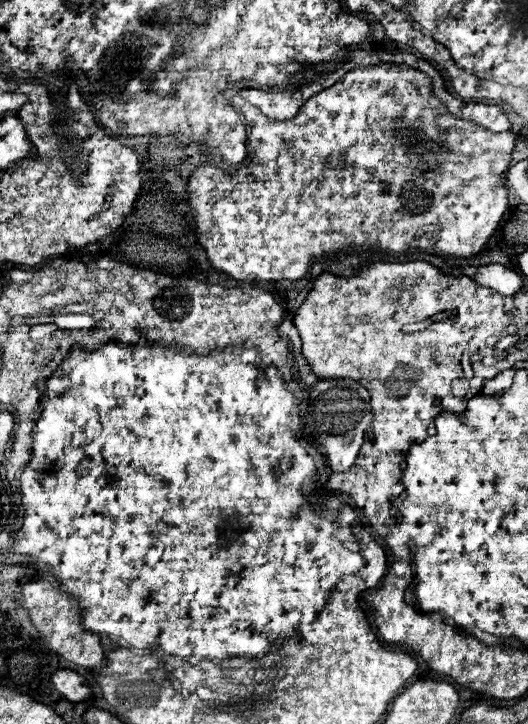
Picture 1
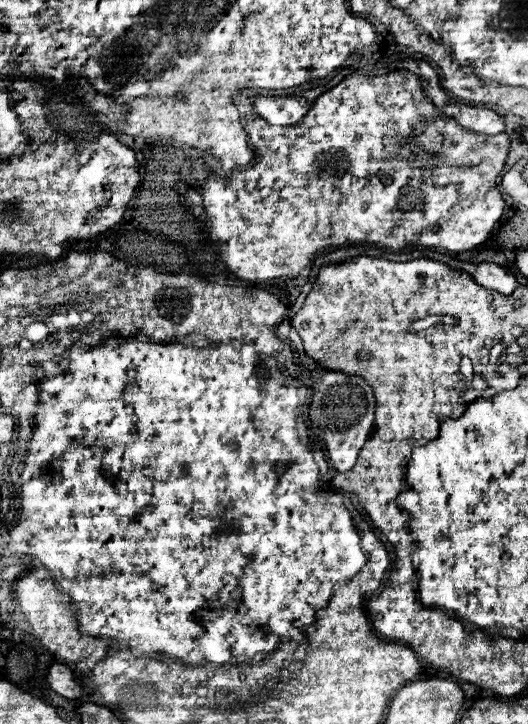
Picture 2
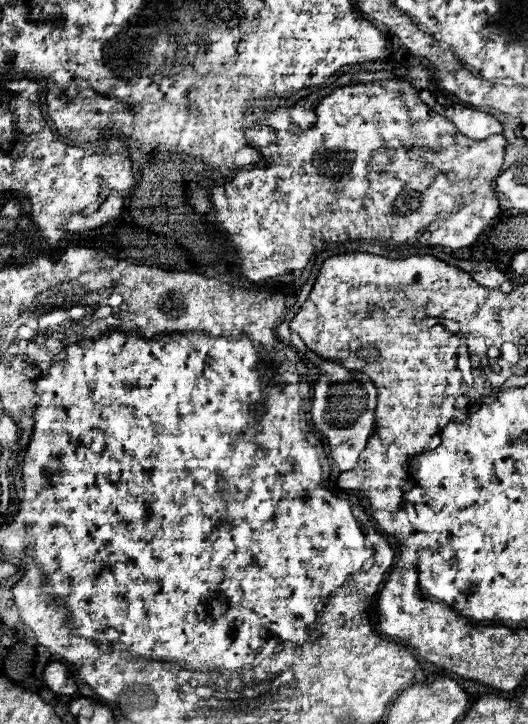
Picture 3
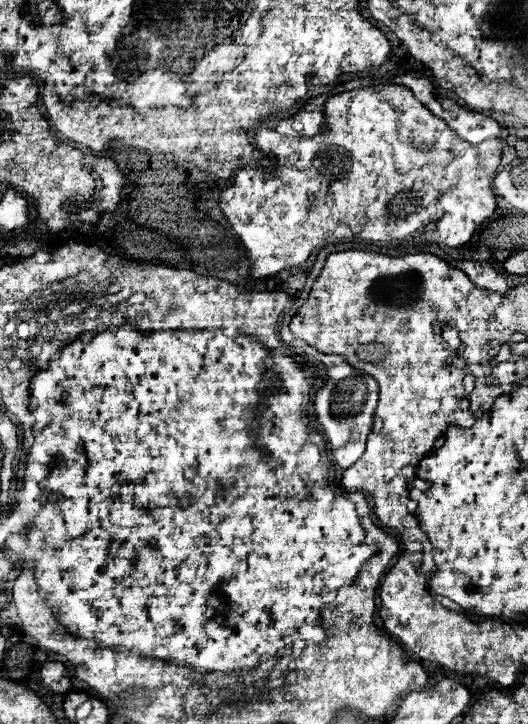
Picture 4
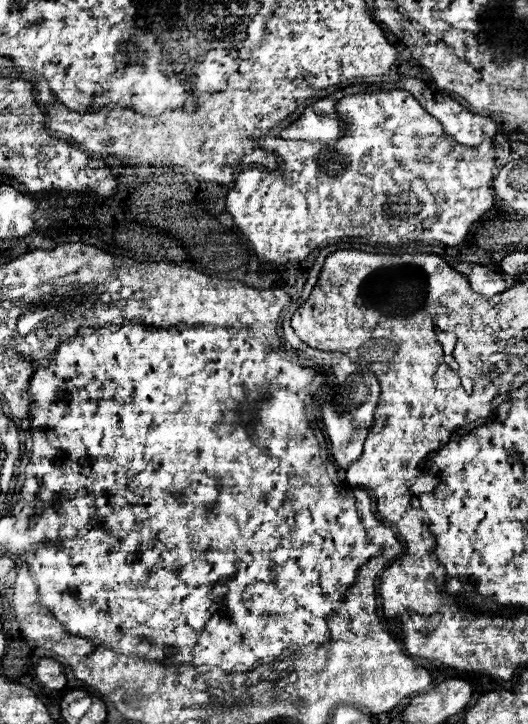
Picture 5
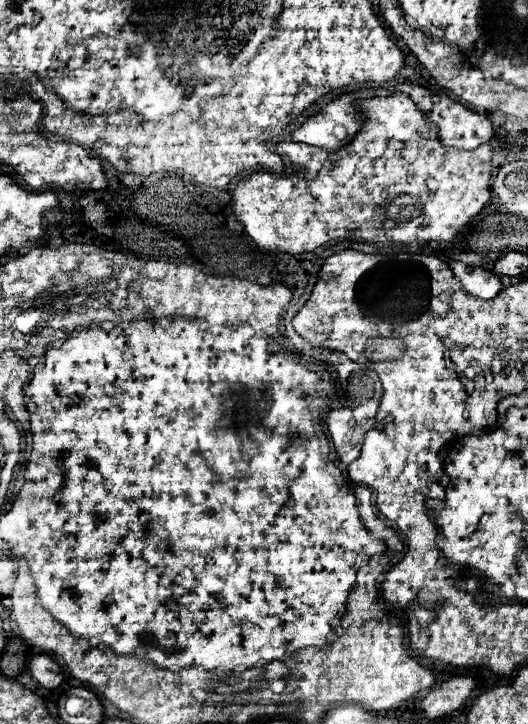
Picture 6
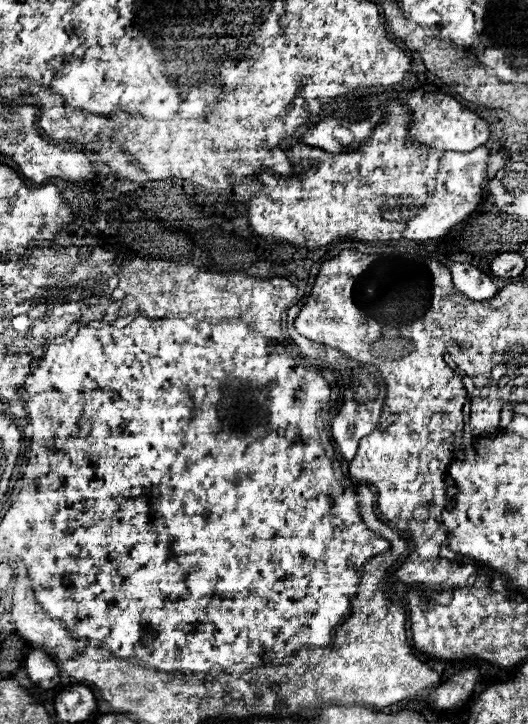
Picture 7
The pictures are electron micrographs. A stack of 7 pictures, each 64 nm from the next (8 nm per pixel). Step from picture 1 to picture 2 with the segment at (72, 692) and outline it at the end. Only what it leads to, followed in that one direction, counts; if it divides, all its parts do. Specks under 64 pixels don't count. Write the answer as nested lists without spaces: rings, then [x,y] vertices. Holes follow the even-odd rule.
[[[54,664],[50,666],[48,670],[48,676],[46,676],[50,688],[54,692],[58,692],[60,696],[66,696],[66,698],[80,698],[82,694],[82,688],[80,688],[80,682],[78,678],[72,674],[72,670],[64,664]]]

